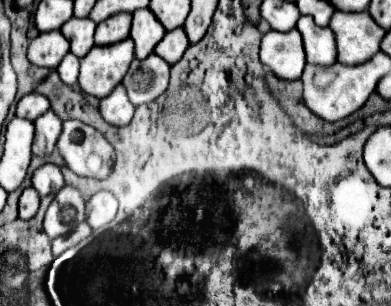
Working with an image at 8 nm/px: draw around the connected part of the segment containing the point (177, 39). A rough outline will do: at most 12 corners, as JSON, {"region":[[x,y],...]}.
{"region":[[184,30],[166,32],[154,52],[172,66],[188,48]]}

